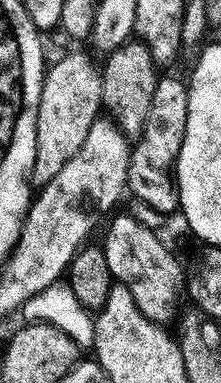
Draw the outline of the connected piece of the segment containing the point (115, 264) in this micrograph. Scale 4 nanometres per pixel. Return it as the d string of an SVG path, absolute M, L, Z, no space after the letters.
M128 214L118 215L104 234L102 249L113 279L130 288L130 296L134 296L134 304L138 304L142 316L161 324L177 321L181 313L180 294L182 298L186 290L186 270L180 267L179 260L164 247L163 240L146 223Z

